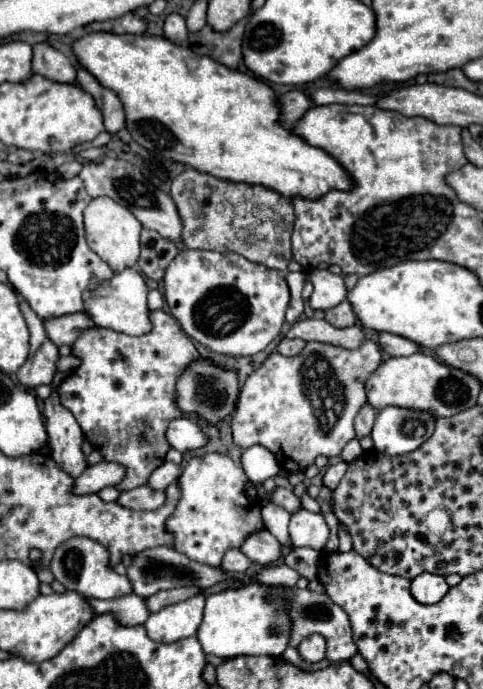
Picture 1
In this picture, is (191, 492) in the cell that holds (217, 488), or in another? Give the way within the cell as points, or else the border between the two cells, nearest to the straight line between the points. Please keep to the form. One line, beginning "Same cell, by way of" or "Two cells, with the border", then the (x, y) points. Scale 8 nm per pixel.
Same cell, by way of (204, 487)

